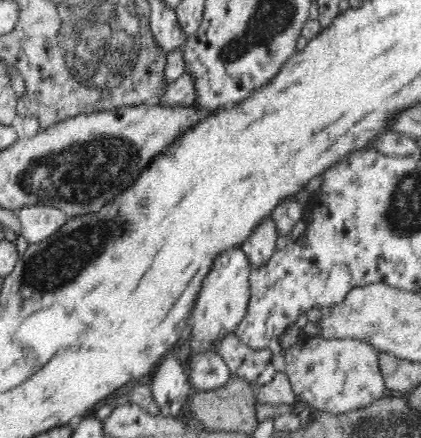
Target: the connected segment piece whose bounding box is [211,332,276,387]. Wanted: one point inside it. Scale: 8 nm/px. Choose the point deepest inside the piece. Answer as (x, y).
(247, 363)

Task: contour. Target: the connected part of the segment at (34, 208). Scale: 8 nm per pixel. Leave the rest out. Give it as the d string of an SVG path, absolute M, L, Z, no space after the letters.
M30 205L16 210L21 234L29 244L38 243L55 233L68 218L62 209L54 205Z

